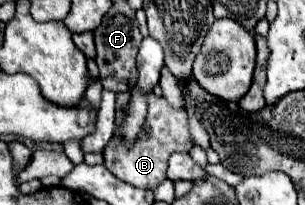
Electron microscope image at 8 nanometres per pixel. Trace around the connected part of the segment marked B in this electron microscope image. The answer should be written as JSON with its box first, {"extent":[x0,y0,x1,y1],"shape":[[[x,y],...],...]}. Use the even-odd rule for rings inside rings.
{"extent":[102,87,192,189],"shape":[[[136,87],[124,93],[116,93],[116,127],[110,143],[102,151],[104,155],[104,165],[110,173],[114,173],[118,179],[138,187],[138,189],[154,189],[158,183],[166,179],[166,167],[168,167],[168,157],[172,153],[188,153],[192,149],[192,137],[188,129],[188,115],[184,109],[174,109],[168,105],[164,97],[156,97],[154,93],[148,93],[148,113],[144,127],[140,135],[134,139],[132,145],[126,147],[126,141],[122,139],[122,123],[126,119],[126,109],[130,105],[130,97],[136,93]]]}

